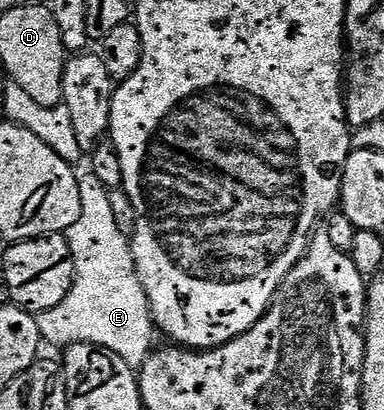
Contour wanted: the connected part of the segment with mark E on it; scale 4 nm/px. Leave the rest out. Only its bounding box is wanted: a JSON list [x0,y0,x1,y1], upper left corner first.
[37,173,155,369]

